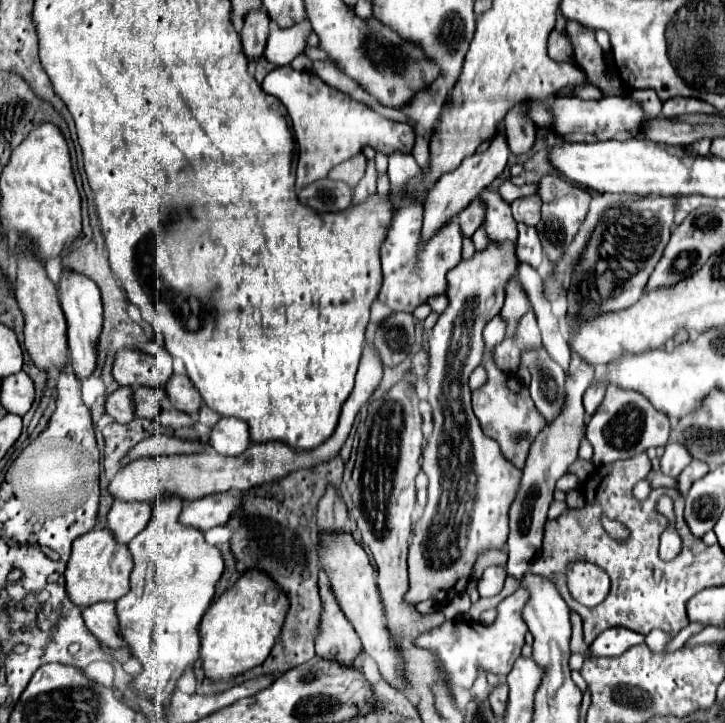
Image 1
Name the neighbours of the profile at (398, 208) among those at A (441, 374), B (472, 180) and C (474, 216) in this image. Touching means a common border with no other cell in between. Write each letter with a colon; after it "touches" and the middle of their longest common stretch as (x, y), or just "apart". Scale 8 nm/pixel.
A: touches (447, 273)
B: touches (422, 223)
C: touches (459, 227)

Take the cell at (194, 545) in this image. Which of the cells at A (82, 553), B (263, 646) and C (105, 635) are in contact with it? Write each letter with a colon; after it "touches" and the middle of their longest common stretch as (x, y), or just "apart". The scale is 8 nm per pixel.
A: touches (129, 586)
B: touches (198, 632)
C: touches (117, 623)

